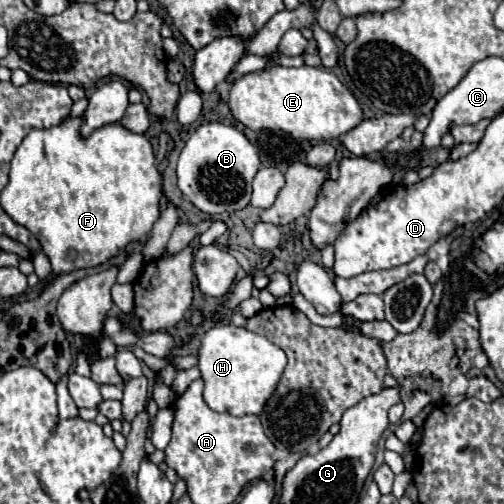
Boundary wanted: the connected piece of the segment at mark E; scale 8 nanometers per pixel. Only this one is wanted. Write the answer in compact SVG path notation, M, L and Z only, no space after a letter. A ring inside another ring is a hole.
M270 65L264 71L248 73L240 79L236 79L230 87L228 95L228 107L240 123L244 123L248 129L262 131L262 129L278 129L284 133L290 133L294 139L306 139L306 141L334 141L340 135L348 133L362 121L362 109L356 101L356 97L340 83L340 79L330 73L323 66L312 67L282 67L282 65Z

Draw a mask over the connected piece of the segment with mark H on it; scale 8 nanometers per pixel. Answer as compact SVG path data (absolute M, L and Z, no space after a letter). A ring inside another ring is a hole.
M216 325L202 335L198 367L204 379L204 399L210 409L230 415L260 415L272 397L282 371L286 367L284 351L270 343L264 335L256 335L244 327Z

